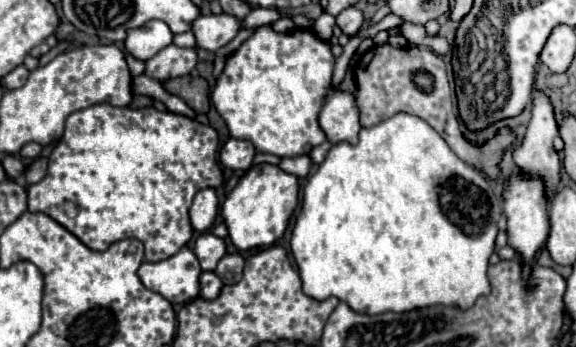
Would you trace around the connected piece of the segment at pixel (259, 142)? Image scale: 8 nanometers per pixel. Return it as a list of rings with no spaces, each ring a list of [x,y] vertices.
[[[268,24],[260,26],[252,38],[248,38],[224,64],[212,90],[212,102],[218,114],[226,120],[232,138],[246,138],[254,144],[256,152],[274,156],[302,156],[326,140],[324,130],[318,124],[318,112],[322,108],[328,86],[332,84],[334,54],[330,46],[314,32],[294,30],[290,34],[278,34]]]

